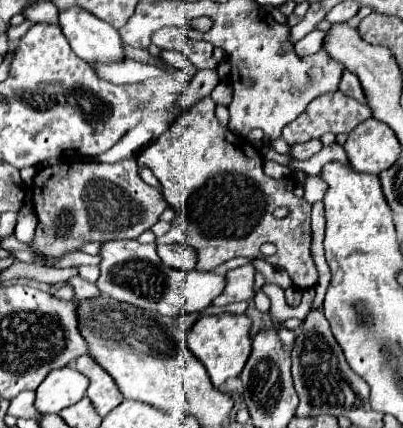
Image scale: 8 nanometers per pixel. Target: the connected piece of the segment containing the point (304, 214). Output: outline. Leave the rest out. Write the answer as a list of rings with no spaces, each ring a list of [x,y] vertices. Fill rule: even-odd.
[[[206,97],[200,99],[194,107],[190,107],[188,111],[180,111],[174,121],[170,123],[170,127],[148,147],[144,147],[138,153],[138,163],[148,167],[156,179],[162,185],[162,195],[166,199],[166,203],[176,211],[176,215],[180,217],[172,221],[172,227],[166,235],[162,235],[160,239],[156,239],[156,243],[188,243],[196,249],[198,253],[198,263],[196,269],[198,271],[212,271],[216,267],[220,267],[222,263],[226,263],[232,257],[248,257],[248,259],[260,259],[264,255],[260,255],[260,245],[270,241],[276,245],[276,253],[272,257],[264,257],[266,261],[270,261],[272,265],[278,265],[282,269],[288,271],[292,283],[298,289],[310,289],[318,283],[318,271],[312,259],[312,229],[310,229],[310,203],[306,203],[304,199],[296,199],[292,195],[292,179],[272,179],[262,171],[264,159],[260,155],[260,151],[244,137],[234,135],[230,129],[222,127],[216,119],[216,103]],[[200,201],[202,201],[202,223],[188,223],[188,229],[184,227],[186,221],[198,221],[198,213],[200,213]],[[276,207],[288,207],[288,217],[284,219],[276,219],[272,213]]]

